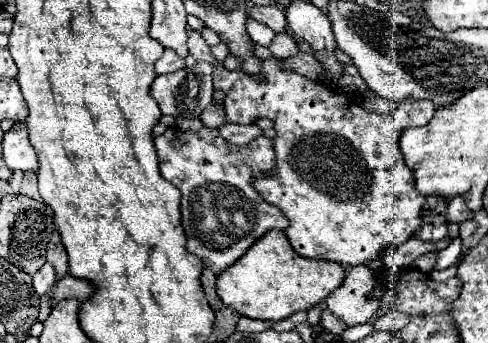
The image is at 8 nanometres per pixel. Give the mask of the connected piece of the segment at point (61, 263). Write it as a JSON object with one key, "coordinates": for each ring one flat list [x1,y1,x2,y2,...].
{"coordinates":[[54,231,52,233,52,239,48,243,48,253,46,253,46,261,54,267,56,271,56,281,62,279,66,273,68,273,68,255,66,255,66,249,60,241,60,235]]}

